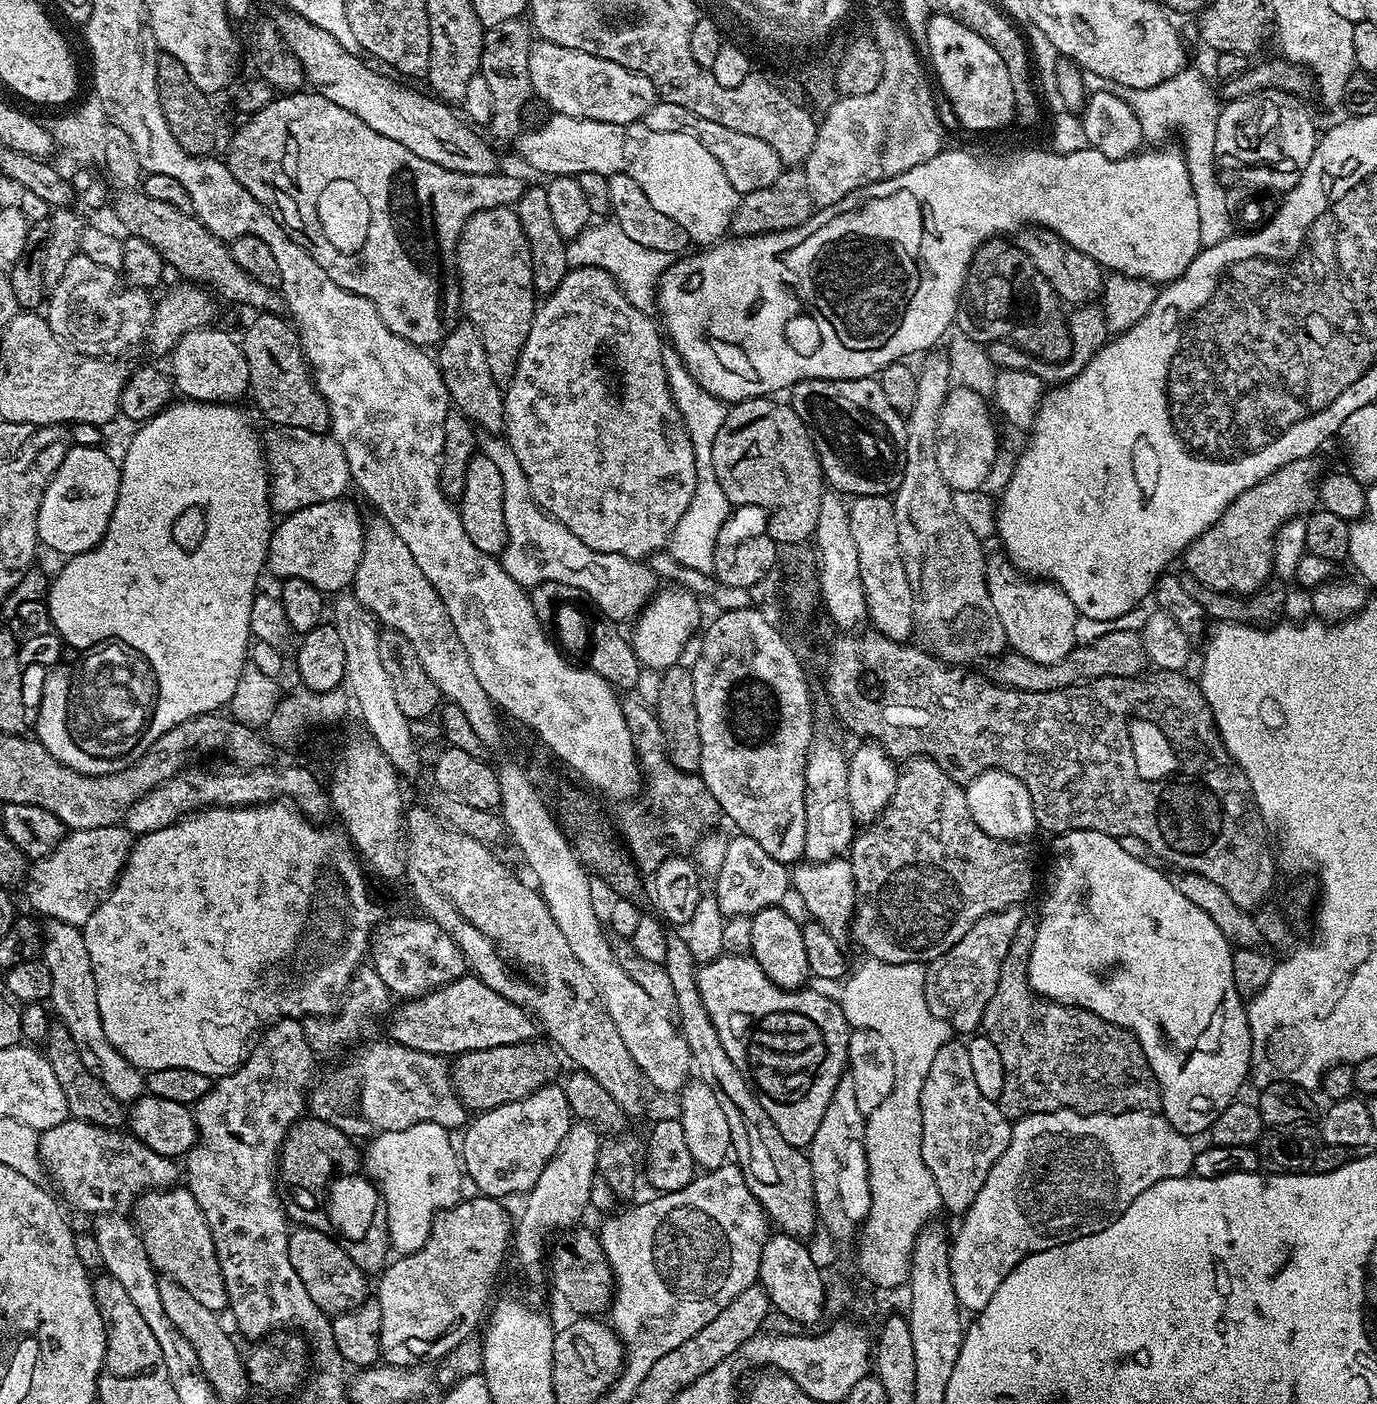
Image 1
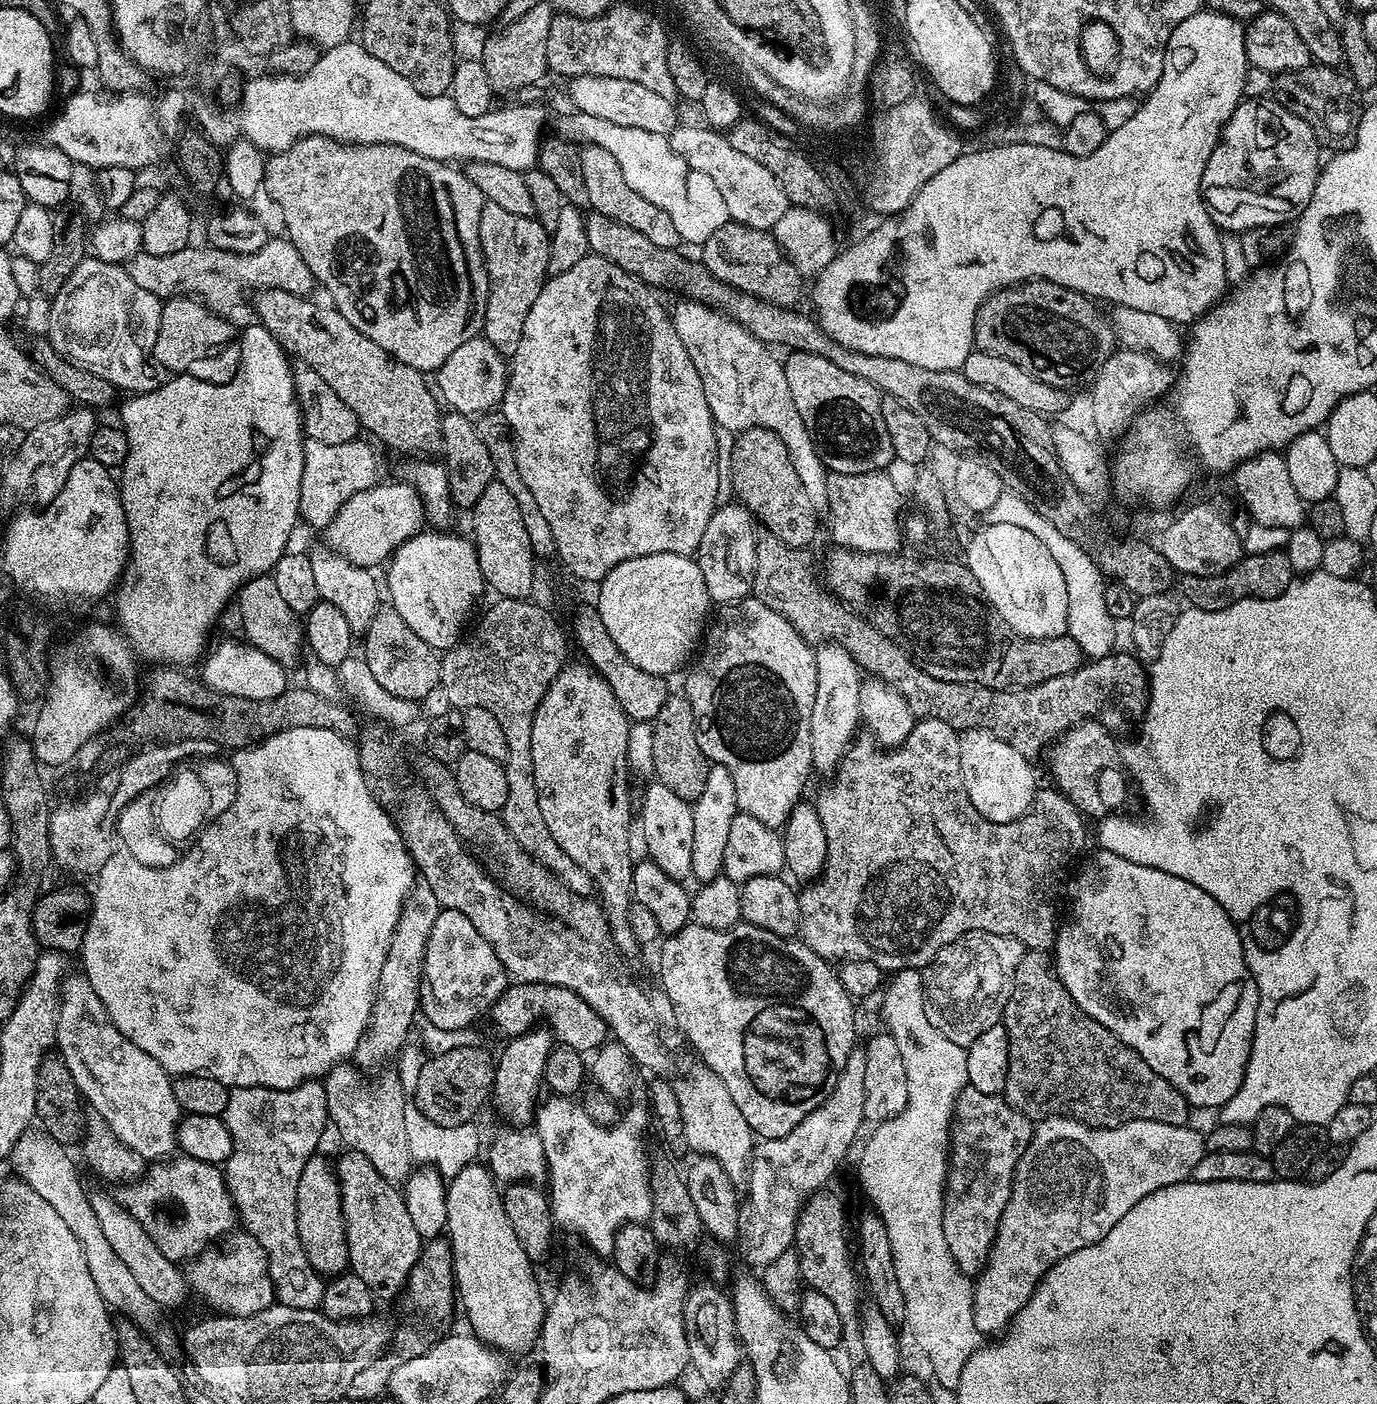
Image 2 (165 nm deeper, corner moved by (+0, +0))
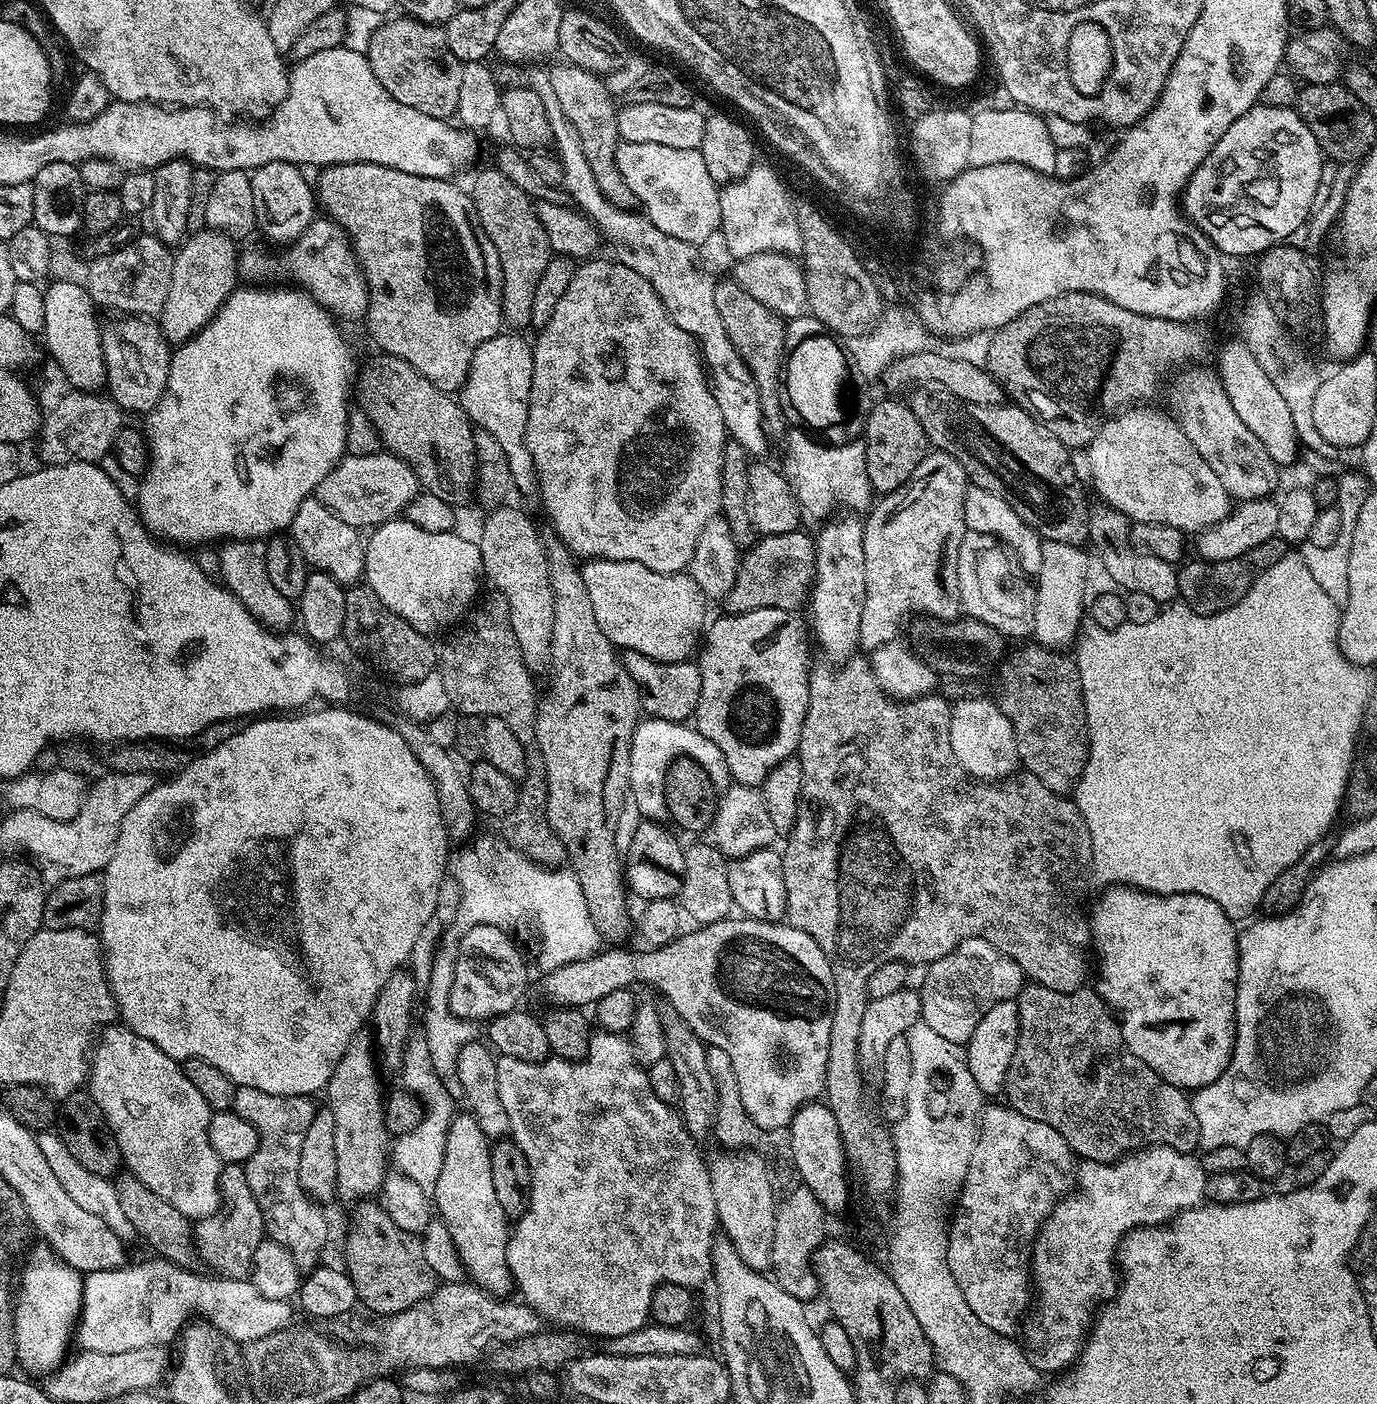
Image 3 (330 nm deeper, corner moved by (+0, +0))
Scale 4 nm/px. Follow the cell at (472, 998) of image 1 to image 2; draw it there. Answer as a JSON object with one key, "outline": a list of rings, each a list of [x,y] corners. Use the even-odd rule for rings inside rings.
{"outline":[[[513,983],[493,1006],[490,1013],[491,1020],[493,1026],[496,1027],[497,1034],[504,1036],[503,1038],[531,1032],[541,1021],[544,1021],[557,1045],[581,1054],[595,1053],[605,1045],[610,1036],[608,1024],[601,1018],[599,1012],[583,996],[570,988],[562,988],[559,984]]]}

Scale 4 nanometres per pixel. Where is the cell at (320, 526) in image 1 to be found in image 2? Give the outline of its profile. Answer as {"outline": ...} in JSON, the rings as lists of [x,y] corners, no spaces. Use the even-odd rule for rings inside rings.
{"outline":[[[381,482],[370,490],[354,494],[324,529],[325,543],[360,568],[372,570],[390,560],[393,553],[410,537],[423,531],[426,524],[424,503],[416,488],[407,482],[398,482]]]}

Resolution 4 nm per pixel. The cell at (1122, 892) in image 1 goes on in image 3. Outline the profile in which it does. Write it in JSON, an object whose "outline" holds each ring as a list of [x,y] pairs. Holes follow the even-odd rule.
{"outline":[[[1126,884],[1108,886],[1096,900],[1096,905],[1090,908],[1091,943],[1096,948],[1096,956],[1100,959],[1100,985],[1098,991],[1104,1003],[1118,1017],[1120,1029],[1124,1035],[1126,1046],[1150,1070],[1154,1070],[1166,1082],[1185,1090],[1205,1088],[1224,1072],[1228,1060],[1232,1056],[1232,1047],[1236,1041],[1236,979],[1238,978],[1238,928],[1233,917],[1226,915],[1222,906],[1202,894],[1193,892],[1173,892],[1172,894],[1158,894],[1157,892],[1143,892],[1140,888],[1129,888]]]}

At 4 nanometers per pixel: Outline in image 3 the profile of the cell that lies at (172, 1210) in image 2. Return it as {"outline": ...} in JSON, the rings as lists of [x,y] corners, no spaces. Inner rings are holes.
{"outline":[[[224,1164],[220,1170],[220,1198],[221,1205],[220,1209],[217,1210],[212,1216],[206,1217],[204,1220],[197,1220],[194,1224],[194,1239],[196,1242],[196,1250],[200,1253],[200,1259],[206,1265],[209,1264],[209,1269],[212,1269],[215,1273],[218,1273],[222,1277],[228,1277],[230,1279],[247,1280],[252,1275],[252,1263],[254,1262],[254,1256],[258,1250],[258,1246],[266,1238],[266,1233],[264,1230],[264,1215],[258,1204],[258,1198],[254,1196],[254,1190],[250,1190],[250,1182],[246,1180],[246,1174],[244,1173],[243,1164]]]}

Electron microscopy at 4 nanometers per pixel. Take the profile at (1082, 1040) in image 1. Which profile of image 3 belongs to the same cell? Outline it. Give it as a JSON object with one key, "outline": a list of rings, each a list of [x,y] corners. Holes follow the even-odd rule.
{"outline":[[[1031,982],[1025,983],[1024,987],[1021,988],[1016,1000],[1018,1018],[1020,1019],[1018,1046],[1014,1050],[1014,1058],[1010,1058],[1010,1070],[1006,1070],[1003,1091],[1008,1107],[1018,1110],[1018,1114],[1026,1114],[1026,1118],[1034,1118],[1034,1122],[1046,1122],[1046,1126],[1054,1126],[1054,1130],[1058,1130],[1058,1134],[1062,1134],[1062,1138],[1066,1138],[1073,1153],[1084,1160],[1111,1163],[1119,1160],[1121,1156],[1126,1156],[1128,1153],[1135,1152],[1136,1149],[1149,1144],[1165,1144],[1179,1152],[1195,1153],[1200,1142],[1200,1135],[1198,1134],[1198,1118],[1194,1118],[1189,1093],[1185,1089],[1166,1082],[1166,1078],[1162,1078],[1157,1072],[1150,1070],[1150,1066],[1146,1066],[1146,1062],[1142,1062],[1142,1058],[1138,1058],[1138,1054],[1134,1054],[1130,1050],[1130,1046],[1126,1046],[1119,1019],[1104,1003],[1099,991],[1092,989],[1091,992],[1088,988],[1088,986],[1083,986],[1073,990],[1073,992],[1063,992]]]}

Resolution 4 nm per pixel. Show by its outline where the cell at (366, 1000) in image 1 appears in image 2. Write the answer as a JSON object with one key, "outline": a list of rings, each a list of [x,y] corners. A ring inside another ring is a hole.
{"outline":[[[351,1063],[337,1064],[323,1077],[322,1083],[326,1092],[327,1114],[331,1127],[335,1128],[345,1149],[370,1158],[370,1166],[382,1174],[388,1183],[399,1185],[408,1179],[414,1168],[410,1154],[410,1142],[406,1138],[406,1096],[399,1078],[392,1072],[382,1075],[376,1080],[364,1080],[363,1073]]]}

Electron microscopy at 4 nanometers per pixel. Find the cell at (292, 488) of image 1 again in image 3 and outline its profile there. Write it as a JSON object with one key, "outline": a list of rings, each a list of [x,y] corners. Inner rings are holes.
{"outline":[[[381,450],[372,456],[345,455],[338,466],[322,478],[314,496],[334,515],[342,518],[342,522],[361,530],[371,530],[377,524],[397,519],[420,491],[420,479],[410,465],[391,452]]]}

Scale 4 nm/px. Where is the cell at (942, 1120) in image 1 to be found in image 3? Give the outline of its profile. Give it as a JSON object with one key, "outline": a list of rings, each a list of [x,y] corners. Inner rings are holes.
{"outline":[[[992,1102],[978,1116],[978,1131],[974,1154],[970,1154],[970,1166],[966,1170],[964,1184],[958,1189],[960,1205],[956,1217],[951,1217],[948,1237],[948,1269],[966,1298],[966,1306],[1000,1336],[1015,1337],[1020,1319],[1029,1311],[1034,1300],[1032,1284],[1032,1243],[1044,1225],[1044,1219],[1052,1213],[1052,1207],[1059,1204],[1073,1191],[1077,1183],[1078,1160],[1071,1146],[1046,1122],[1034,1122],[1026,1114],[1009,1108],[1007,1103]],[[992,1216],[1016,1216],[1016,1228],[992,1228]]]}

